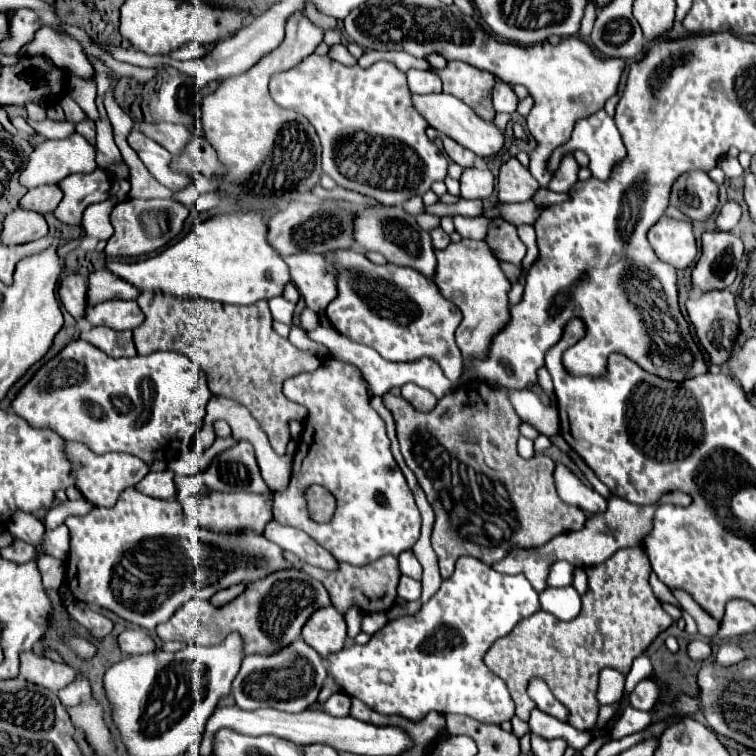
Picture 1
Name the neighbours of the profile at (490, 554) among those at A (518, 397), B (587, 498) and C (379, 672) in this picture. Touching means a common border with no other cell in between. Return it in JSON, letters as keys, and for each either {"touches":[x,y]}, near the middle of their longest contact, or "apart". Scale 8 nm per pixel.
{"A":{"touches":[513,406]},"B":{"touches":[561,498]},"C":{"touches":[468,555]}}

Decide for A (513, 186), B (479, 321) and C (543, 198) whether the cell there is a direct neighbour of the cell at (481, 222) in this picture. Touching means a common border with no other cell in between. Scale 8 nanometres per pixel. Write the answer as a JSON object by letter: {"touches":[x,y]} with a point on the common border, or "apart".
{"A":"apart","B":{"touches":[474,238]},"C":"apart"}

